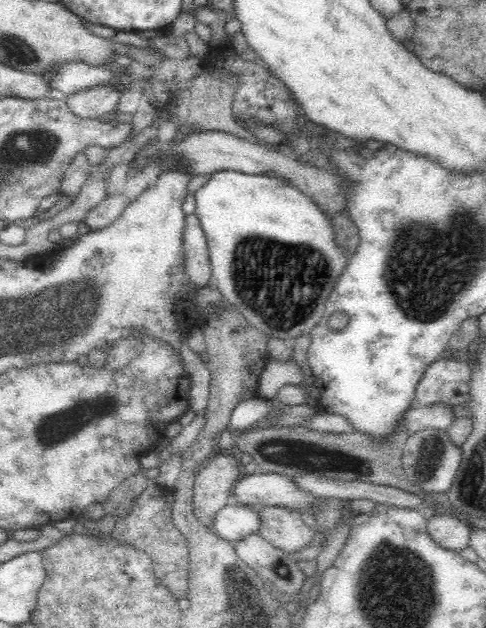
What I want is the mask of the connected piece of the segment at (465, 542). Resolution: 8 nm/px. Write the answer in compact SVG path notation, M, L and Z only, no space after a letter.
M432 514L427 530L436 544L450 551L460 552L469 546L470 528L454 516Z

